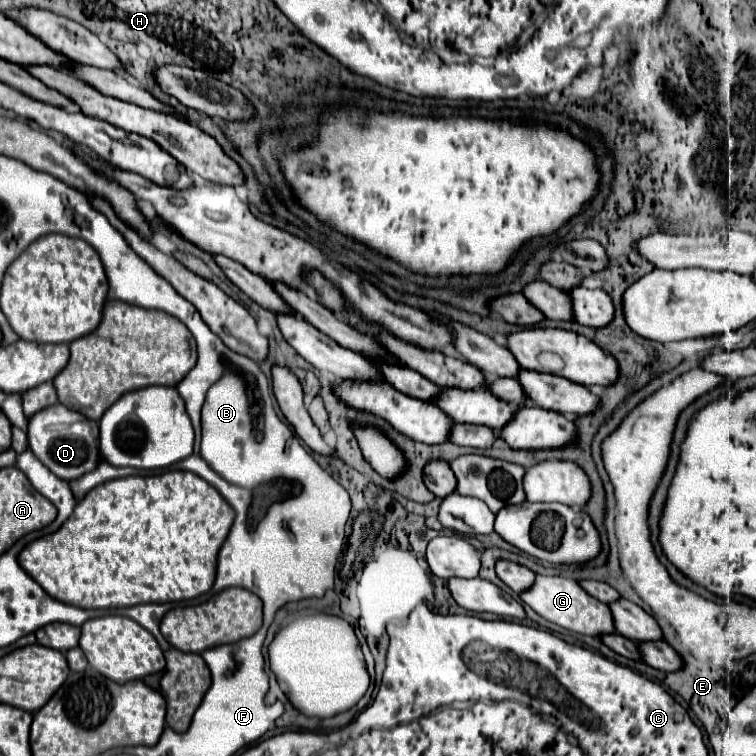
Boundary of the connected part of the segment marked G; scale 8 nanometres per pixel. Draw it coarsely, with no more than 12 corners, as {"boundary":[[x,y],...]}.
{"boundary":[[536,576],[520,594],[566,630],[616,632],[612,612],[562,576]]}

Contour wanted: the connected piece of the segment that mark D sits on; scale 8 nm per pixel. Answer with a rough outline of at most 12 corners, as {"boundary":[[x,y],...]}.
{"boundary":[[62,404],[30,418],[28,444],[58,478],[100,464],[98,422]]}

